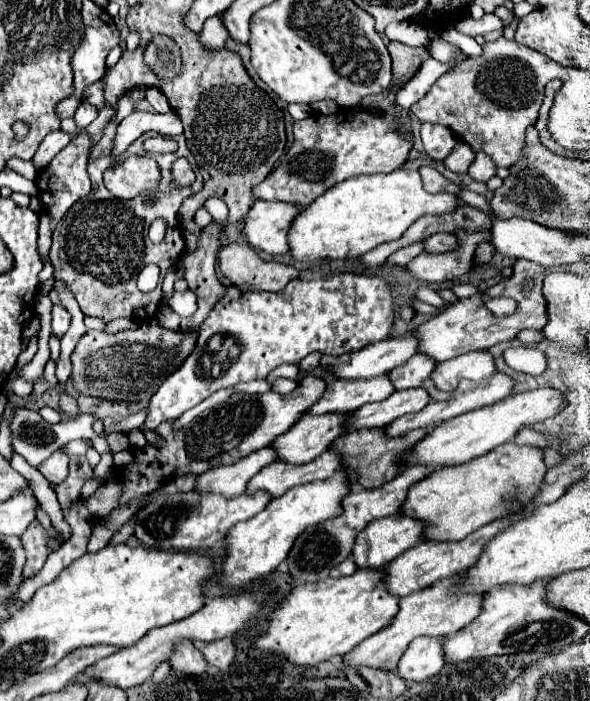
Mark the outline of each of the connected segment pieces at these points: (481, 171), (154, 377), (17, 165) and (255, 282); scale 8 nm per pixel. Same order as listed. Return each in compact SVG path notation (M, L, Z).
M477 152L475 160L469 166L469 176L473 180L477 180L477 182L487 182L491 176L495 176L495 164L493 164L493 160L487 154Z
M155 320L143 322L137 330L105 336L97 330L89 330L75 346L71 354L71 380L73 388L97 400L111 402L141 402L155 394L157 386L173 374L185 358L193 352L197 332L167 330Z
M7 162L6 166L11 168L11 170L15 170L17 174L29 178L29 180L35 180L35 176L37 176L37 172L33 170L31 162Z
M231 242L229 246L221 248L217 252L217 260L221 272L231 280L233 286L237 286L243 292L277 292L283 290L287 282L299 276L299 272L293 266L275 260L265 262L251 246L239 242Z

